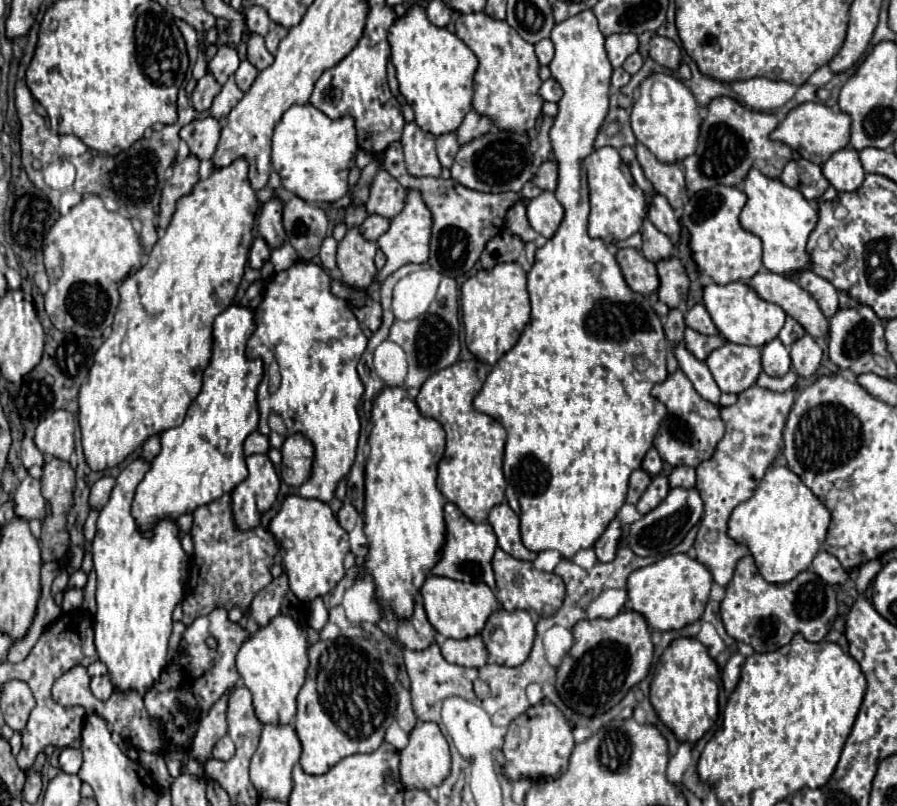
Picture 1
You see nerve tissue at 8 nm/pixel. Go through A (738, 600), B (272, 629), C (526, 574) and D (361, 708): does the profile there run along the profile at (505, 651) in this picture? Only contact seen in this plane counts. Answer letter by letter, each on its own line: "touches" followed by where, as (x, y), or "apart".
A: apart
B: apart
C: touches (517, 610)
D: apart

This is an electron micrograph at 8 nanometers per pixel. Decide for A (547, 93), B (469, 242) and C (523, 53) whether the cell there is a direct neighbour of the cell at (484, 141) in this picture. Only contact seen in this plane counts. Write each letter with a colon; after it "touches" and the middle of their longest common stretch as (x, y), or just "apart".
A: apart
B: touches (482, 191)
C: touches (510, 130)

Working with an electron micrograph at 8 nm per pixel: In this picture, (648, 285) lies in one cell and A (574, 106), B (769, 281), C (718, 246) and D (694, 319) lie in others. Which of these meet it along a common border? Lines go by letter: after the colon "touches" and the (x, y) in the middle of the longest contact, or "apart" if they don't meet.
A: touches (626, 281)
B: apart
C: apart
D: apart

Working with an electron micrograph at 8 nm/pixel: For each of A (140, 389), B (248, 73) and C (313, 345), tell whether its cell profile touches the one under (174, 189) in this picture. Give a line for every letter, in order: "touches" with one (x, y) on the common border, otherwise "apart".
A: touches (178, 201)
B: apart
C: apart

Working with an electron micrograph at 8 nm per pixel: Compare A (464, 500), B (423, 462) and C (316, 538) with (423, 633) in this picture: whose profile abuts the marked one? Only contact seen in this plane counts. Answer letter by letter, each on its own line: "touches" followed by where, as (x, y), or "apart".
A: apart
B: touches (412, 610)
C: apart

